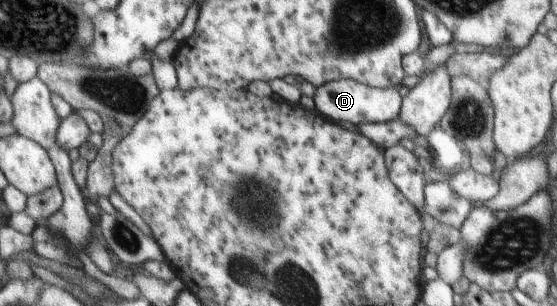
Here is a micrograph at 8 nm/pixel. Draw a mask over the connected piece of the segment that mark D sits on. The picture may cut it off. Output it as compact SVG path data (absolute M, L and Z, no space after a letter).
M342 78L338 81L331 81L316 88L313 100L315 101L315 110L322 116L326 117L332 122L346 122L353 126L360 126L367 123L386 123L398 119L401 110L401 103L403 98L400 96L399 87L392 86L391 88L375 88L359 81Z

